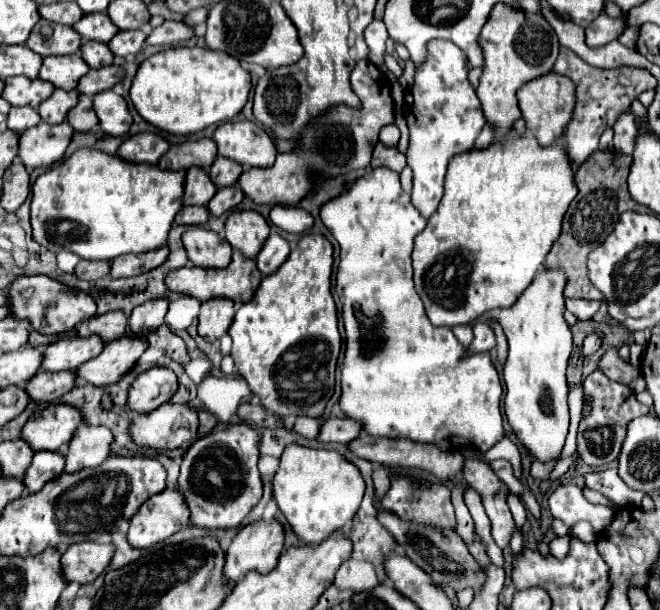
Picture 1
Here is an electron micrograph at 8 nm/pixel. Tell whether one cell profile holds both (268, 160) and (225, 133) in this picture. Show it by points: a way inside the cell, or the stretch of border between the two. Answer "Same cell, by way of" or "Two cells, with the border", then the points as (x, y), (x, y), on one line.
Same cell, by way of (268, 159)

